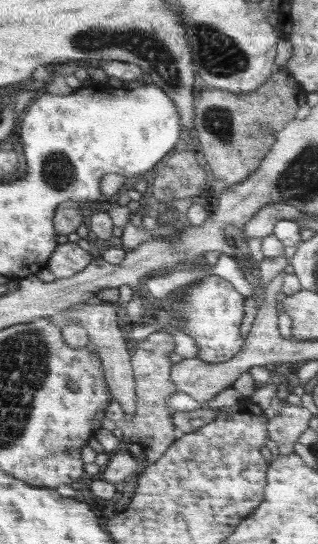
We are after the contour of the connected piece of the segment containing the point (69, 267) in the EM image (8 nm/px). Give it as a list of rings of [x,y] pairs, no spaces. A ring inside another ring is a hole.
[[[66,242],[58,245],[46,269],[49,269],[56,279],[74,276],[90,266],[91,255],[83,251],[83,243]]]

